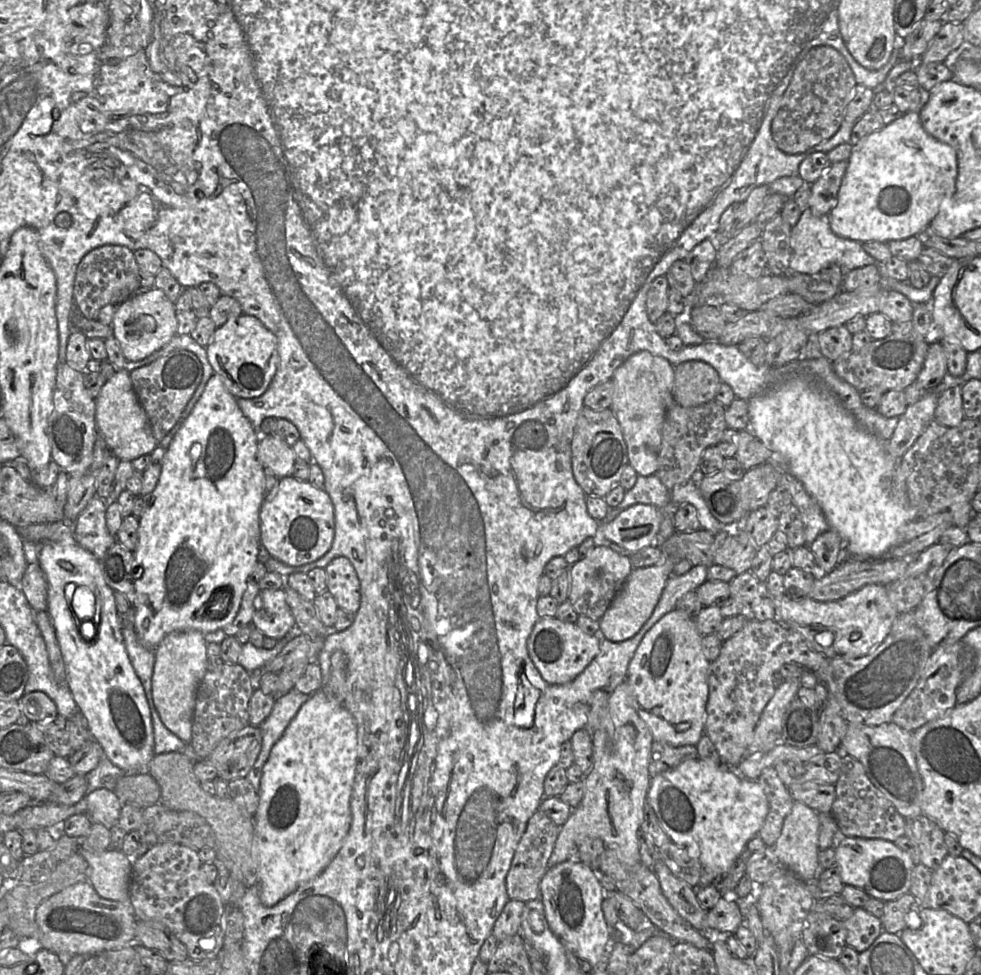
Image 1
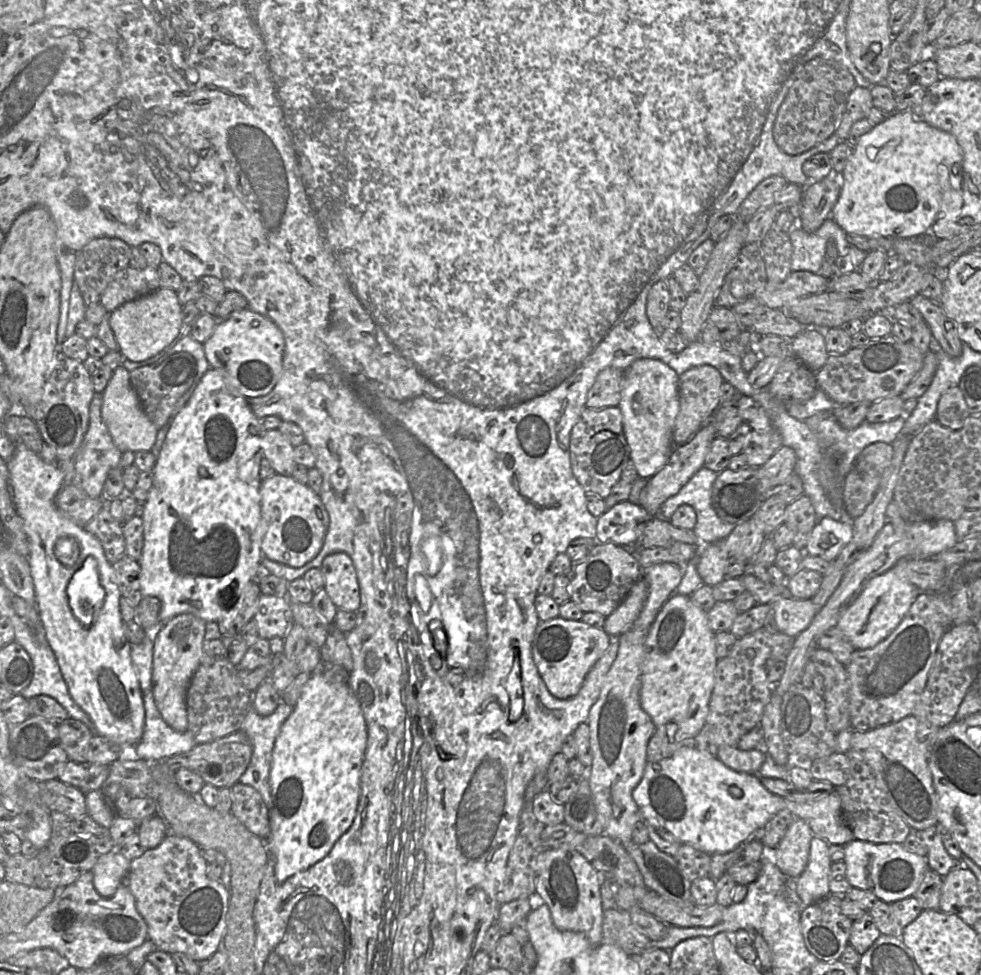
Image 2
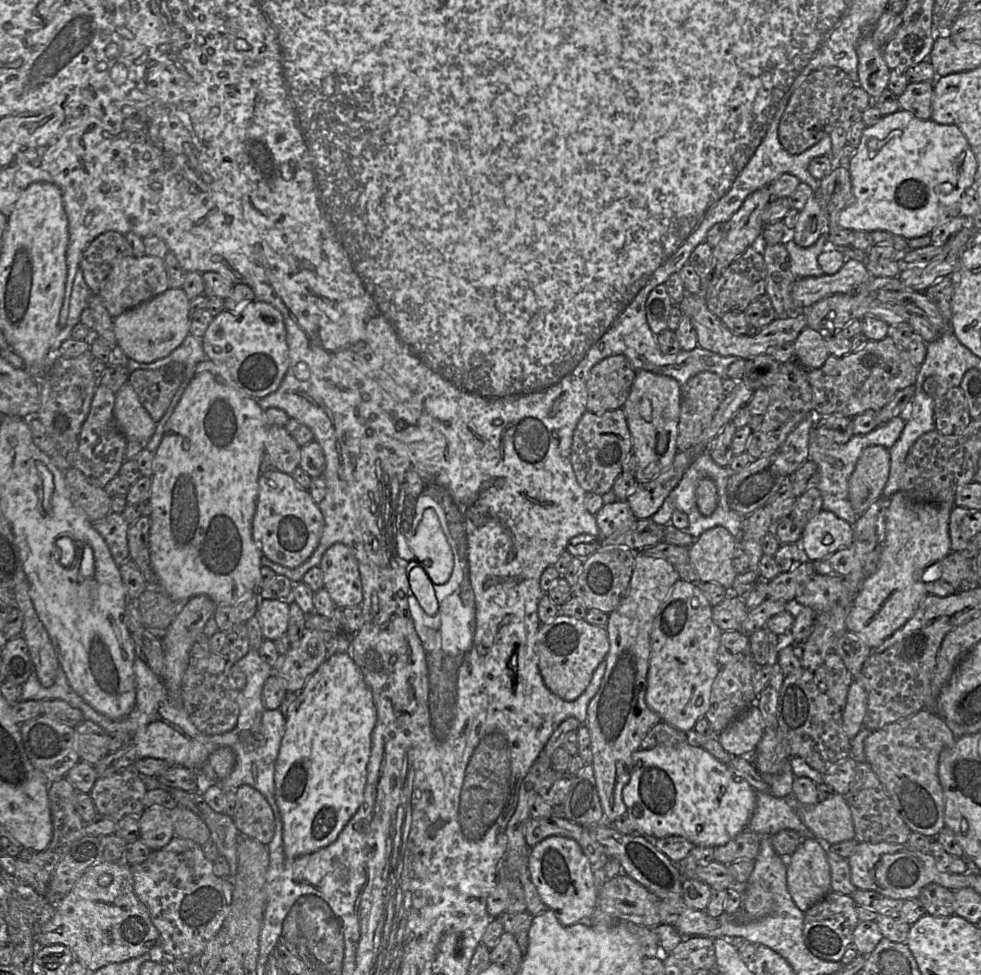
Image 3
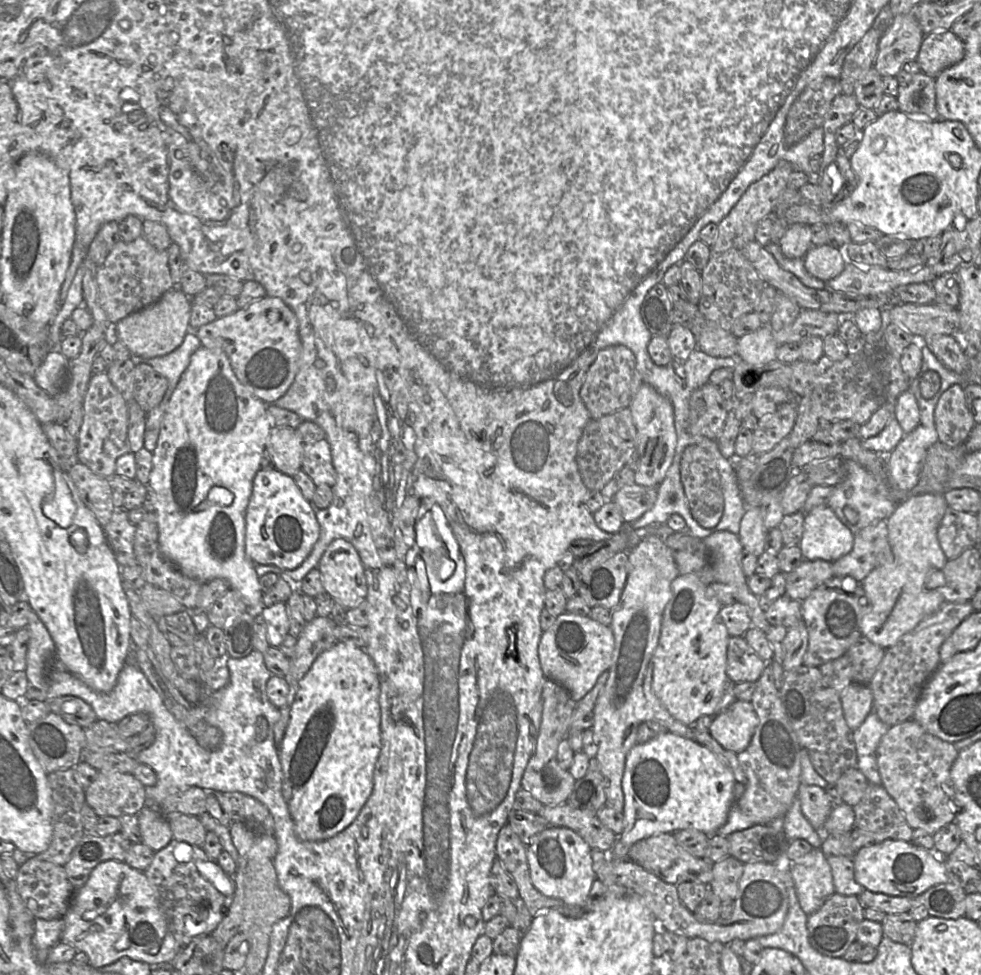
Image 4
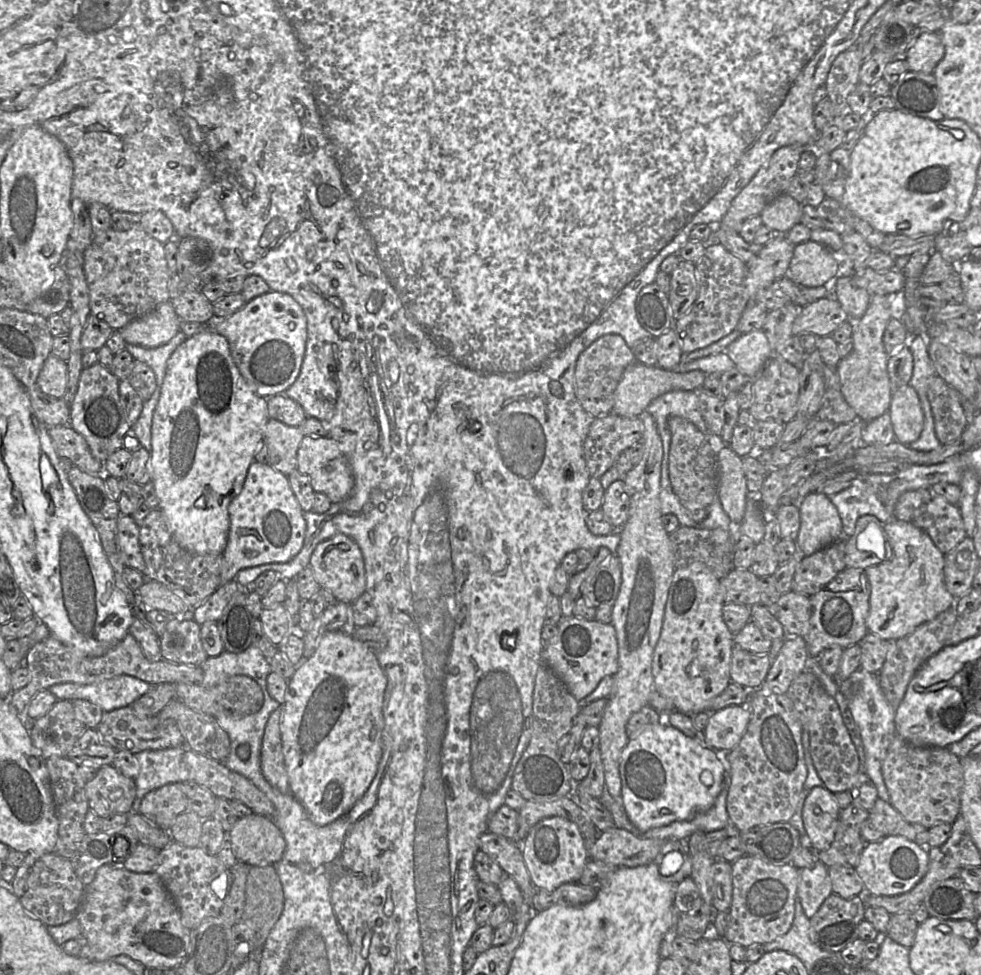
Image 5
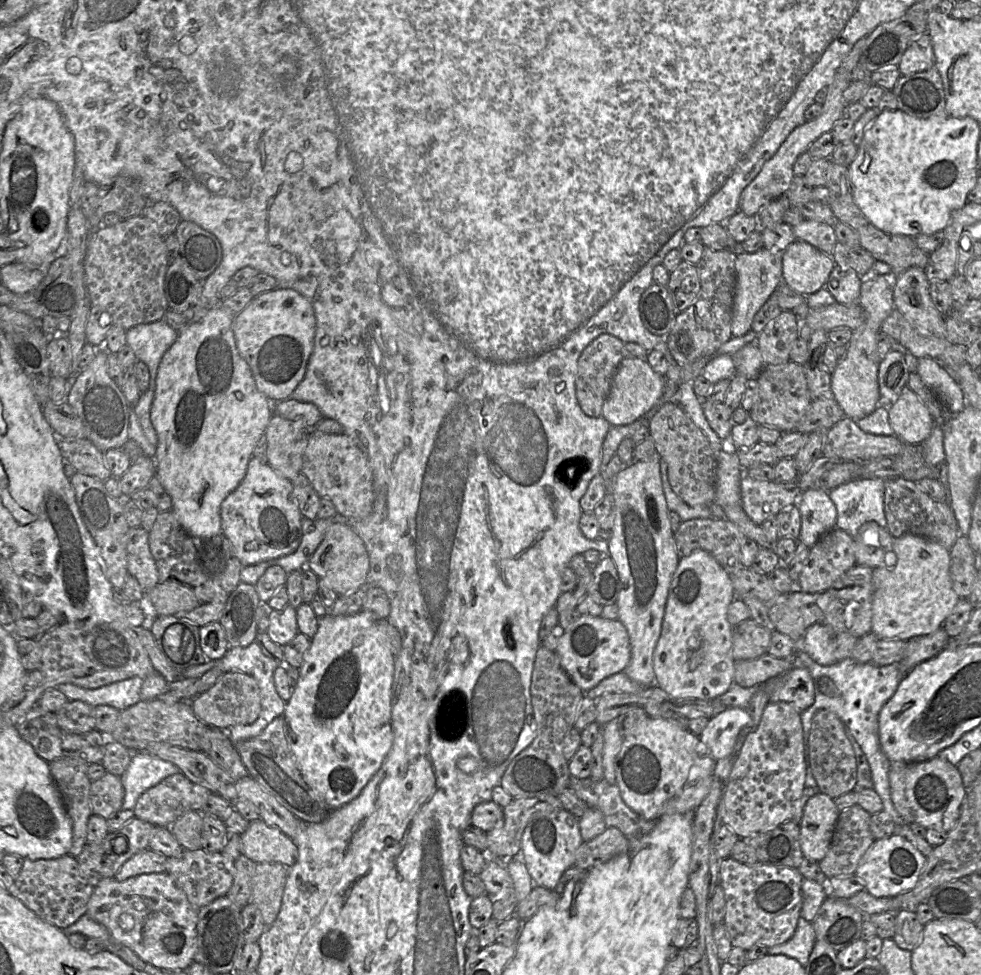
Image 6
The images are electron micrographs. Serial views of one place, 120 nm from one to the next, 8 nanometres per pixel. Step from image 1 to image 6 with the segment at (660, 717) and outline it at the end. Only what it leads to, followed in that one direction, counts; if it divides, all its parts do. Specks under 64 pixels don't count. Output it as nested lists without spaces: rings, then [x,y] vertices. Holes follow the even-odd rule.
[[[698,549],[679,560],[669,587],[661,634],[653,654],[655,684],[671,697],[714,700],[726,693],[734,683],[732,626],[727,620],[727,610],[734,599],[731,576],[708,552]]]

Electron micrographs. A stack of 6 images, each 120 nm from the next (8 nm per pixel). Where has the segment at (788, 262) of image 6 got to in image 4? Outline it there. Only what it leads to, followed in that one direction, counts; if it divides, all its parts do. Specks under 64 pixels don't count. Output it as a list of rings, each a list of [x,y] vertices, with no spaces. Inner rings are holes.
[[[825,244],[812,246],[804,256],[804,265],[810,275],[828,282],[844,270],[846,263],[838,247]]]

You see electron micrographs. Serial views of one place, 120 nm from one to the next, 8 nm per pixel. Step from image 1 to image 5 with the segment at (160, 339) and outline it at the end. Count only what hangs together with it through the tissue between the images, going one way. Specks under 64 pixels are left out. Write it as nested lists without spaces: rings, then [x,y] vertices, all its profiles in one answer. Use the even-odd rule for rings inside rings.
[[[168,300],[132,320],[119,332],[128,344],[155,348],[167,343],[180,331],[180,321]]]

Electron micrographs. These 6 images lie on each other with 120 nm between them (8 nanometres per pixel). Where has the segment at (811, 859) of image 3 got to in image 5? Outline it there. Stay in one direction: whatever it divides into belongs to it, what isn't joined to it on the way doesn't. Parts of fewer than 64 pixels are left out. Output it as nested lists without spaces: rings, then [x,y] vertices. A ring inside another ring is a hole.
[[[818,860],[812,868],[802,868],[798,871],[797,896],[805,915],[810,920],[832,894],[828,867]]]

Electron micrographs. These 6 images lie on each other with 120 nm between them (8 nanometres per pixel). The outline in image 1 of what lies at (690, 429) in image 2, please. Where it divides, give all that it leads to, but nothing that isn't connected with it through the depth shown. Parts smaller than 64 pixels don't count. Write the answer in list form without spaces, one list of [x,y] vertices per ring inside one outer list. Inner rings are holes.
[[[690,360],[674,369],[674,400],[683,407],[695,407],[715,400],[722,380],[708,363]]]

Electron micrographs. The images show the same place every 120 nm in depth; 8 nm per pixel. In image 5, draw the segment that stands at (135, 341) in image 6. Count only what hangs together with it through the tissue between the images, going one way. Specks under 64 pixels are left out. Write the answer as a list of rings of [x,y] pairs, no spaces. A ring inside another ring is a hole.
[[[178,331],[171,340],[161,346],[146,348],[126,343],[126,350],[135,360],[144,362],[153,369],[157,387],[161,387],[165,378],[169,358],[176,348],[187,338],[182,331]]]

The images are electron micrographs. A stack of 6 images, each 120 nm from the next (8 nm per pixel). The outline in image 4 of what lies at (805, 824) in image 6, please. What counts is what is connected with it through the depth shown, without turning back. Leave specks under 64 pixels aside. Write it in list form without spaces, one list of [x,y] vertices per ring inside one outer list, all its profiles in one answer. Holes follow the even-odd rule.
[[[801,784],[798,797],[802,814],[818,834],[823,834],[824,824],[834,807],[826,790],[817,785]]]

